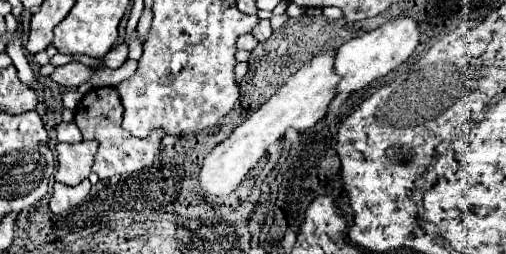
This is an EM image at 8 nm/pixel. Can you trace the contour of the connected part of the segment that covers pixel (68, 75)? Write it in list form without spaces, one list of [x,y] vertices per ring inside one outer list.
[[[68,63],[68,65],[56,67],[52,71],[50,79],[58,85],[64,85],[64,87],[78,87],[80,83],[90,81],[90,75],[92,75],[90,67],[86,67],[82,63]]]

